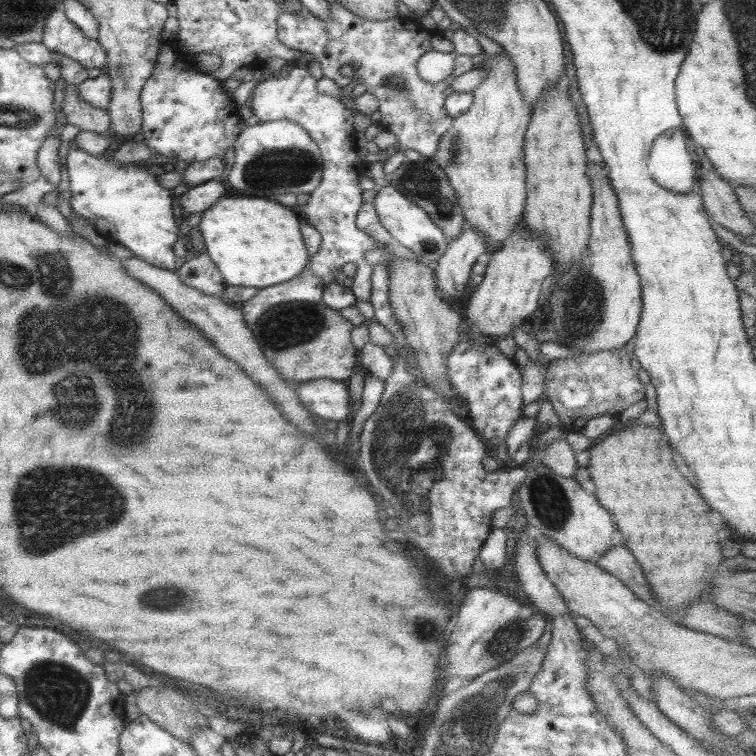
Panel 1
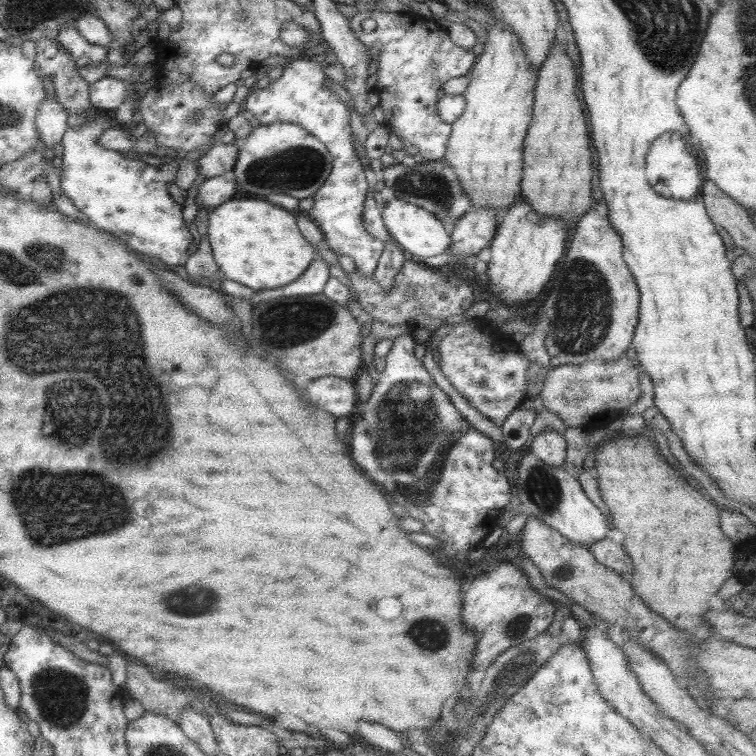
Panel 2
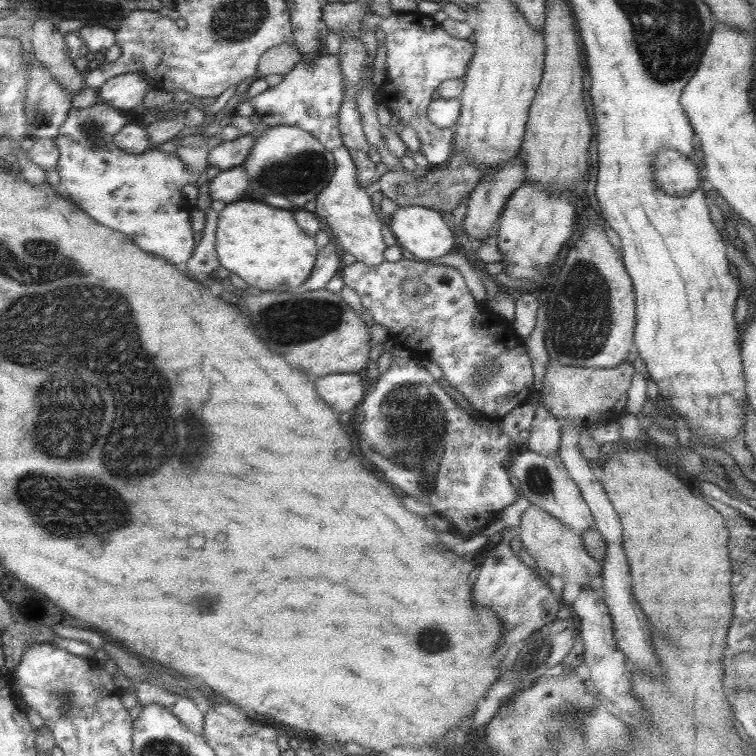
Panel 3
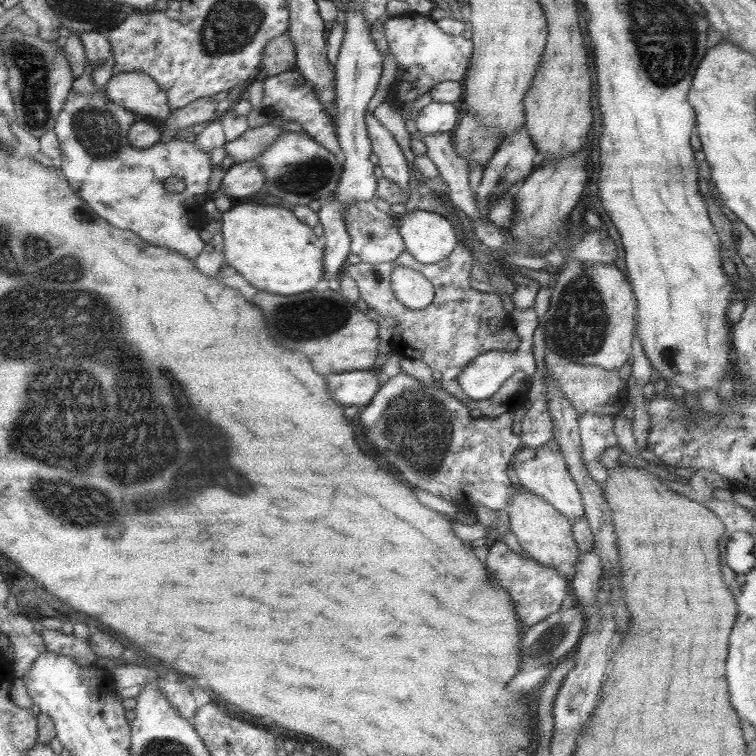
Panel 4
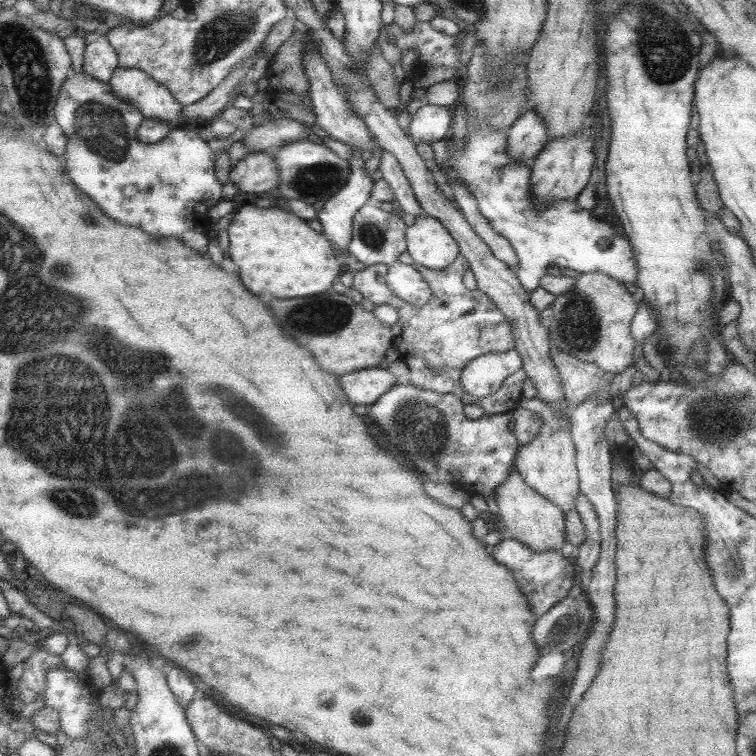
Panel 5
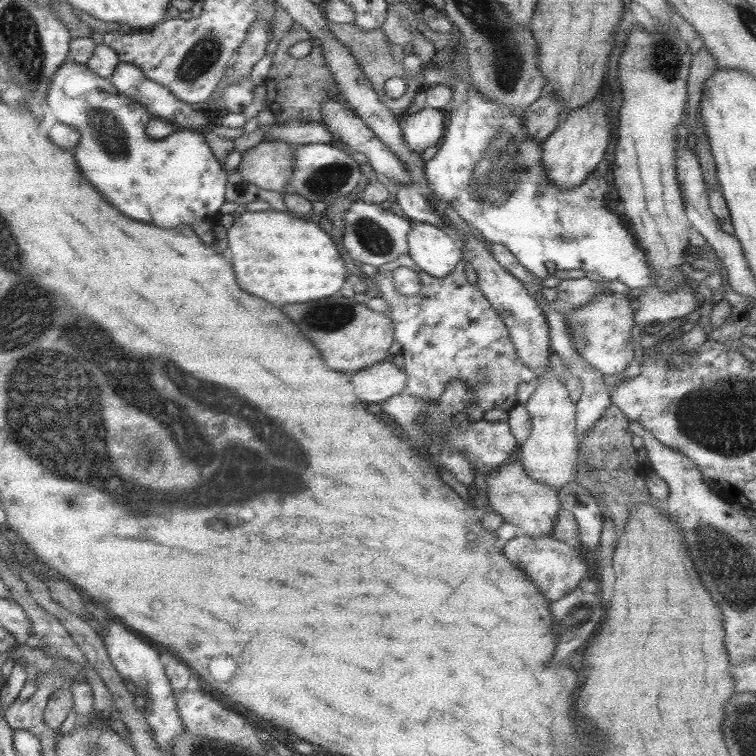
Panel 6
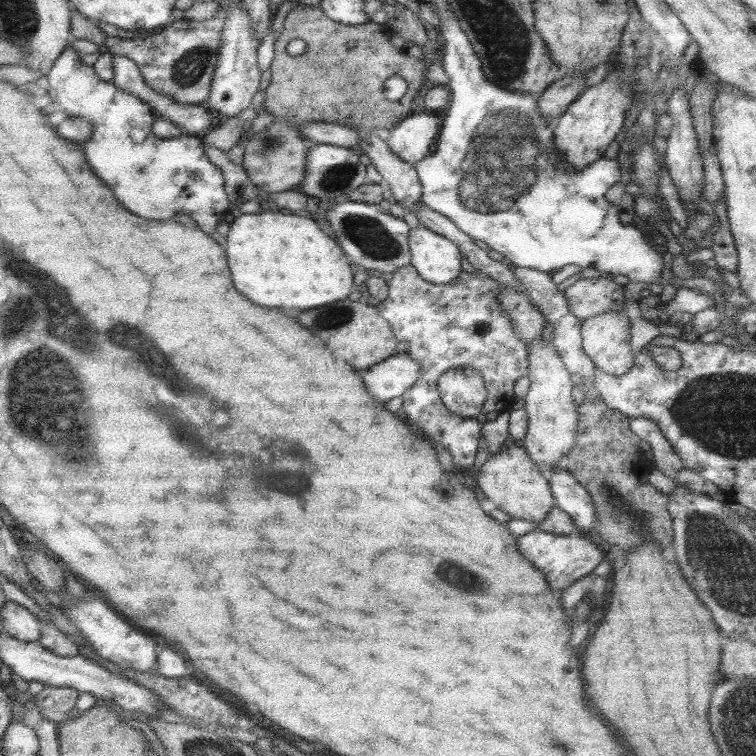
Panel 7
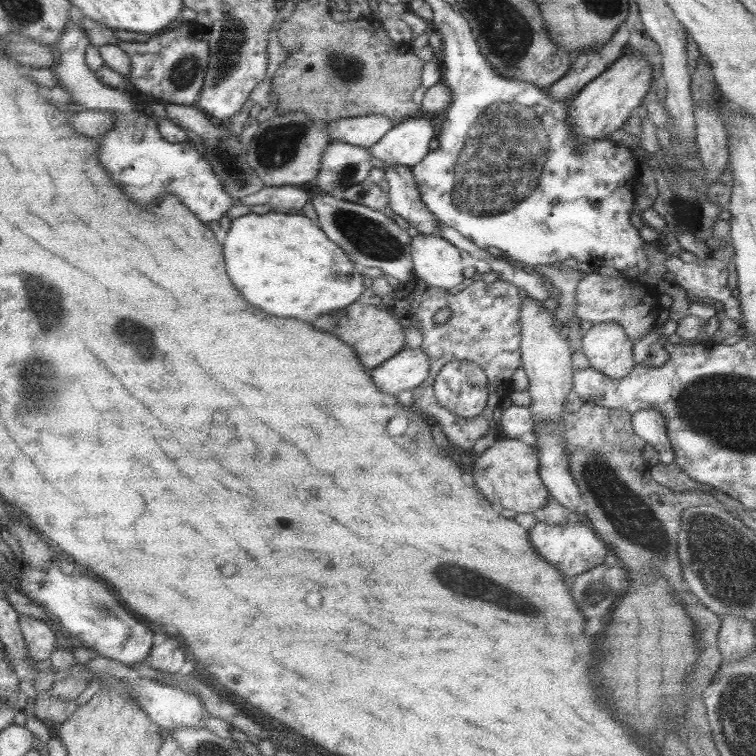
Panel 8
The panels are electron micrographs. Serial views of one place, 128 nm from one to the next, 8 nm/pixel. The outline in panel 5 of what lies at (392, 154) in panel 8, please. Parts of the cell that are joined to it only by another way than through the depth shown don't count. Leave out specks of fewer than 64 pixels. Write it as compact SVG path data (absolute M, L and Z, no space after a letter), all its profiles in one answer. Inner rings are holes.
M422 103L422 106L411 115L407 136L413 142L426 142L427 144L442 140L450 127L451 118L447 107Z

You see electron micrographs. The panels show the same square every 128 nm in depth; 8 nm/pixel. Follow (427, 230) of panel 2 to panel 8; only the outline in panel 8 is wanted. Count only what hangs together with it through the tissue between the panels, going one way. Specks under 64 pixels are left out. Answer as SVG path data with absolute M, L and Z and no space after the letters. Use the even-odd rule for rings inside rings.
M417 234L410 238L411 270L415 278L419 278L427 286L447 290L457 286L466 275L465 269L461 267L459 250L448 244L446 240L437 234Z

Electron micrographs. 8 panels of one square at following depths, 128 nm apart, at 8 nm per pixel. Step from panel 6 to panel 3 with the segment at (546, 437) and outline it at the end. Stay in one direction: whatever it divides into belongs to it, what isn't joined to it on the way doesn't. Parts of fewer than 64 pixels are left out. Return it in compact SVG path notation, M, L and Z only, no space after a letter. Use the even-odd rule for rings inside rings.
M533 451L521 452L507 463L507 470L519 494L525 496L530 505L543 509L575 534L580 535L593 527L591 512L558 455L546 457Z

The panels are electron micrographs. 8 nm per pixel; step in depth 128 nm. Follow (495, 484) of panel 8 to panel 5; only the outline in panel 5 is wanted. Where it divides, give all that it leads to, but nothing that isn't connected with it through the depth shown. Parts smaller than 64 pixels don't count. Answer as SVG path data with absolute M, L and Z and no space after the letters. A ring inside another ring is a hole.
M517 472L509 473L505 481L497 485L494 490L494 502L497 505L505 535L527 545L535 552L543 552L547 549L560 552L565 541L565 530L564 514L559 507L529 488Z

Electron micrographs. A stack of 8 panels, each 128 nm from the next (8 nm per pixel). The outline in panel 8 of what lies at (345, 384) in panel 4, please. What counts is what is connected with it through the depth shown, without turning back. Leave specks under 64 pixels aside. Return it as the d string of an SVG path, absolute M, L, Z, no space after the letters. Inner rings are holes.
M403 348L389 360L371 369L371 378L381 392L397 396L403 390L412 390L419 386L427 376L429 359L423 349Z

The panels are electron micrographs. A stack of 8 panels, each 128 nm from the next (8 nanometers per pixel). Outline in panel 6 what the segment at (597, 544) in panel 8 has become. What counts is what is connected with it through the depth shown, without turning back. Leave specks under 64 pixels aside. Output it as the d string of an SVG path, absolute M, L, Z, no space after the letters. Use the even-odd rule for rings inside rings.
M515 536L501 543L501 551L507 561L521 569L527 579L539 589L539 593L548 601L554 601L576 588L579 580L585 578L585 572L591 566L590 557L582 549L569 546L551 536L528 537Z

